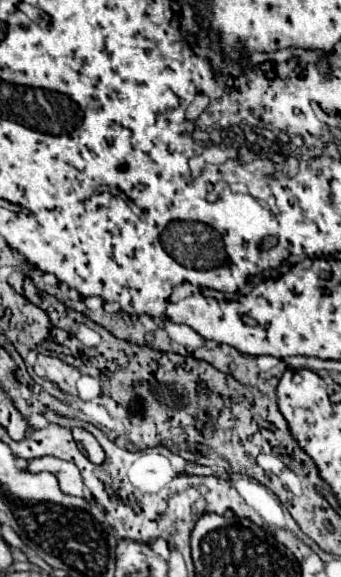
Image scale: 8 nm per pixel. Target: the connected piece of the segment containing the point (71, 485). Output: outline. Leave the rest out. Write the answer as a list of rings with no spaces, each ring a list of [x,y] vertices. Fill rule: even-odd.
[[[39,457],[39,459],[31,459],[29,465],[25,467],[29,473],[41,473],[41,471],[49,471],[57,477],[59,481],[59,489],[65,495],[75,495],[75,497],[83,497],[85,485],[81,481],[81,473],[79,469],[63,459],[57,457]]]

